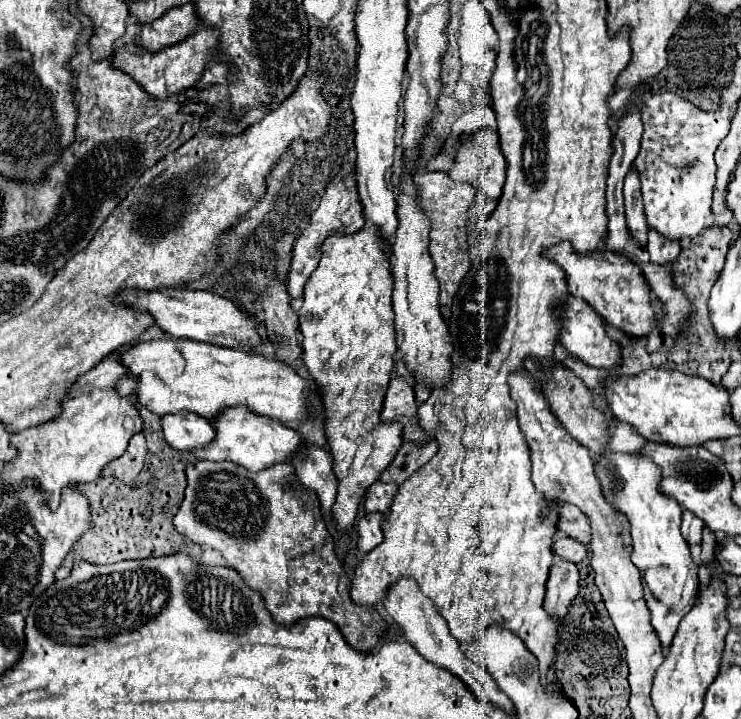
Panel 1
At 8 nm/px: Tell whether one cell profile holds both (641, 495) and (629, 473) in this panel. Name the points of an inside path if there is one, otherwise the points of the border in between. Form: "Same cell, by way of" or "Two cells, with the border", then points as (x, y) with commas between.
Same cell, by way of (638, 484)

